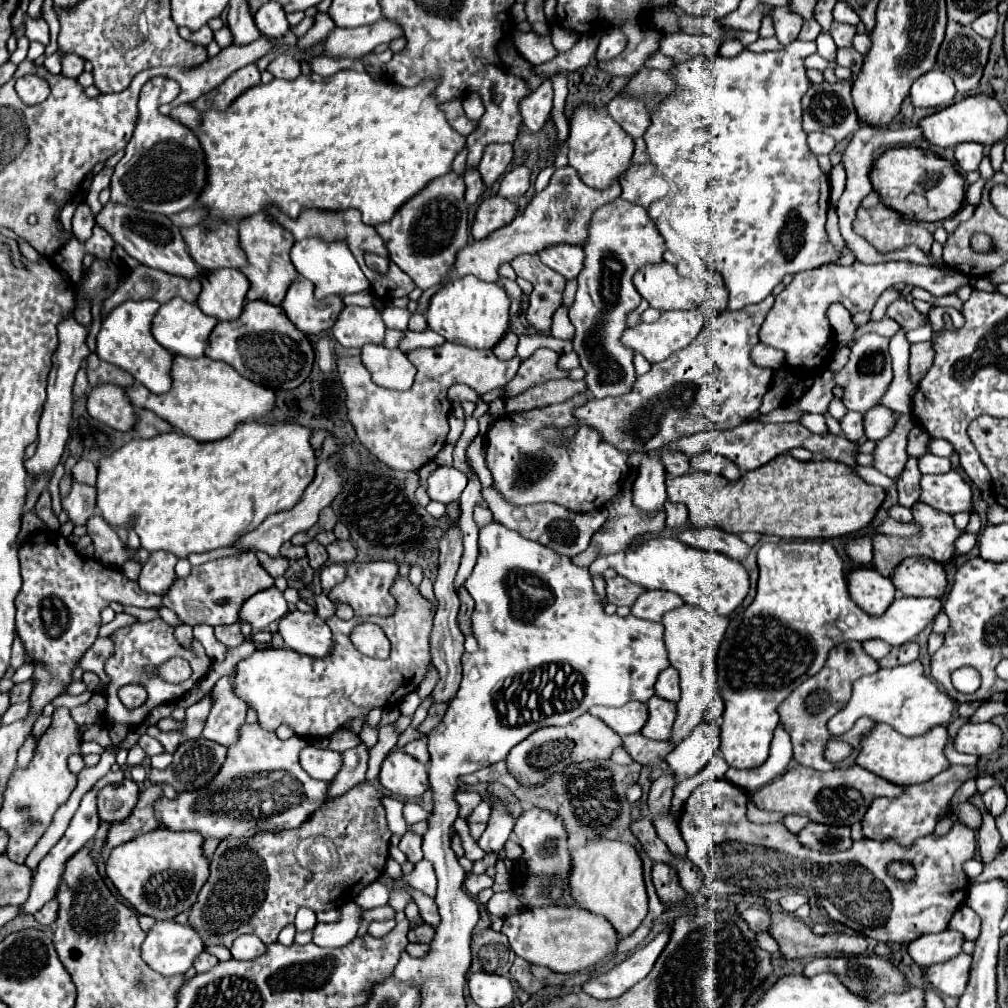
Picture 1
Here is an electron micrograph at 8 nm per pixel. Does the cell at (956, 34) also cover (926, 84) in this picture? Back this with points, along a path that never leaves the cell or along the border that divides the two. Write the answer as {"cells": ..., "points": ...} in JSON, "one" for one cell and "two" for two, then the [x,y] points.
{"cells":"two","points":[[937,67],[941,68],[945,73],[947,73],[949,77],[951,77],[953,83],[955,84],[958,97]]}

